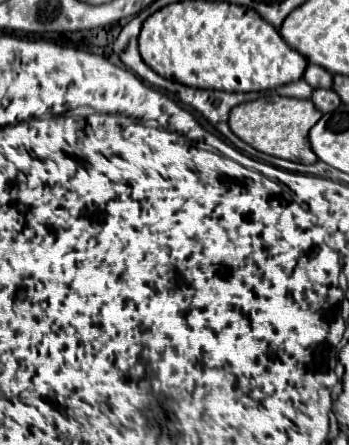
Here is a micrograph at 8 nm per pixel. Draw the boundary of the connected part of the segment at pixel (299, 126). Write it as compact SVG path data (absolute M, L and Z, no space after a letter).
M268 95L262 99L254 99L254 101L236 105L230 111L228 123L230 123L230 129L234 131L234 135L238 135L244 143L252 145L254 149L258 149L266 155L282 157L282 159L296 161L296 163L316 163L318 157L314 155L314 151L308 145L308 131L314 123L318 123L320 117L322 117L322 113L314 107L314 103L310 99Z

